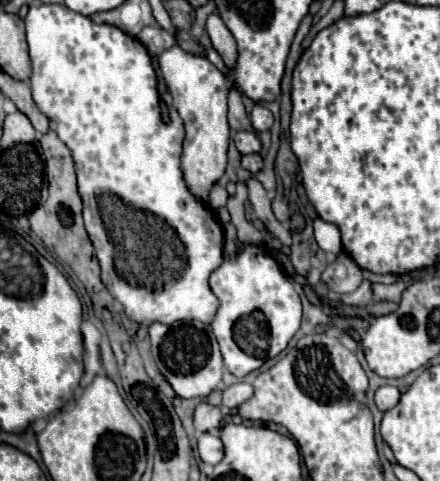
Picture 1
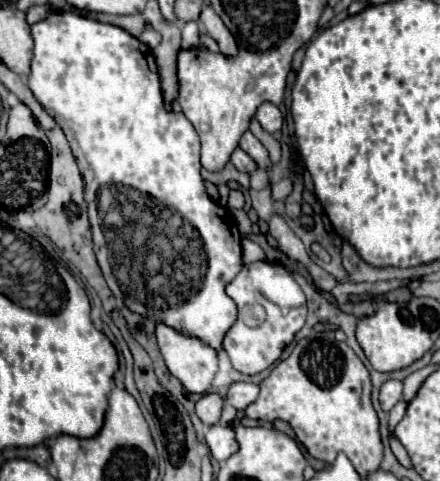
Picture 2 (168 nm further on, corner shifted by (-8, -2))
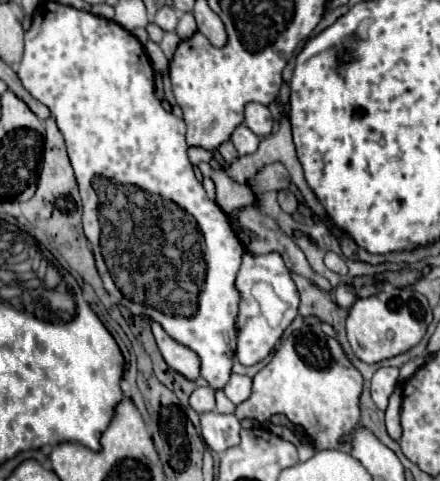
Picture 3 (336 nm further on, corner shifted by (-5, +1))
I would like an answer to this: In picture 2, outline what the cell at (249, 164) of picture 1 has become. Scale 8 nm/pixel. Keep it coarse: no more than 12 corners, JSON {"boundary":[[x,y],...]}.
{"boundary":[[240,147],[234,149],[230,163],[238,171],[252,173],[256,163]]}

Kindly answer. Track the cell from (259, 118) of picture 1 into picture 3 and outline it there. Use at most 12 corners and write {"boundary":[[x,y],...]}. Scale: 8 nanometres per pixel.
{"boundary":[[251,102],[245,106],[245,124],[267,136],[273,118],[267,106]]}

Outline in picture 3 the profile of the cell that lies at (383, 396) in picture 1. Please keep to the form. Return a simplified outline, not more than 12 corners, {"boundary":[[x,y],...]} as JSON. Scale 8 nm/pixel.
{"boundary":[[379,368],[371,380],[371,396],[385,410],[399,380],[397,368]]}

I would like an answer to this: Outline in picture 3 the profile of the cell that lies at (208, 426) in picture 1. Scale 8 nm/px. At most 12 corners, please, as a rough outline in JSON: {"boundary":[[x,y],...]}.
{"boundary":[[197,388],[189,398],[197,414],[215,410],[215,390]]}

